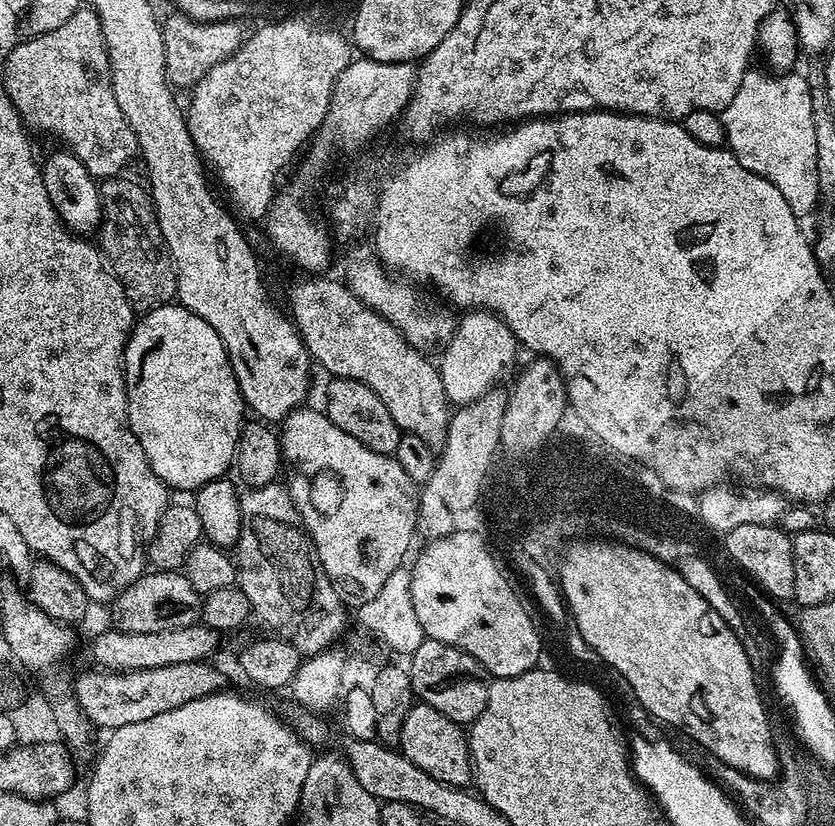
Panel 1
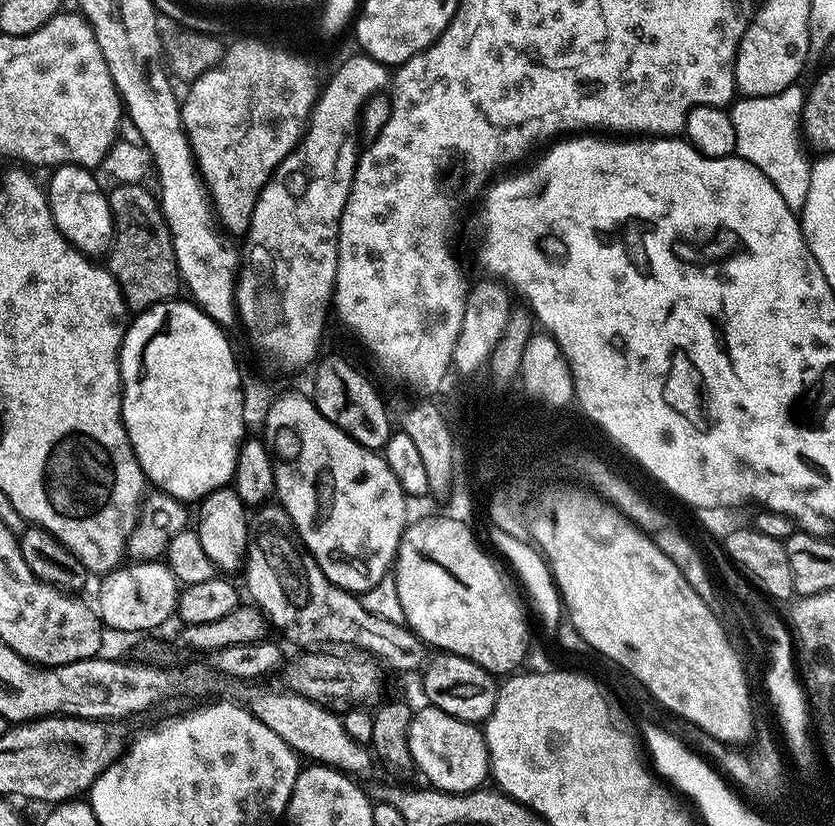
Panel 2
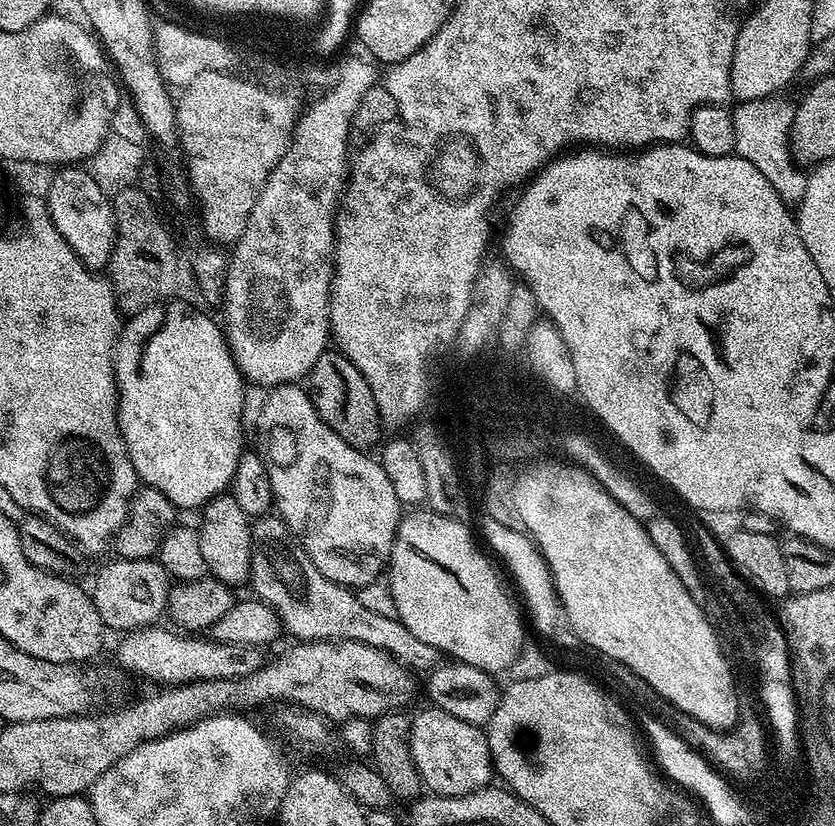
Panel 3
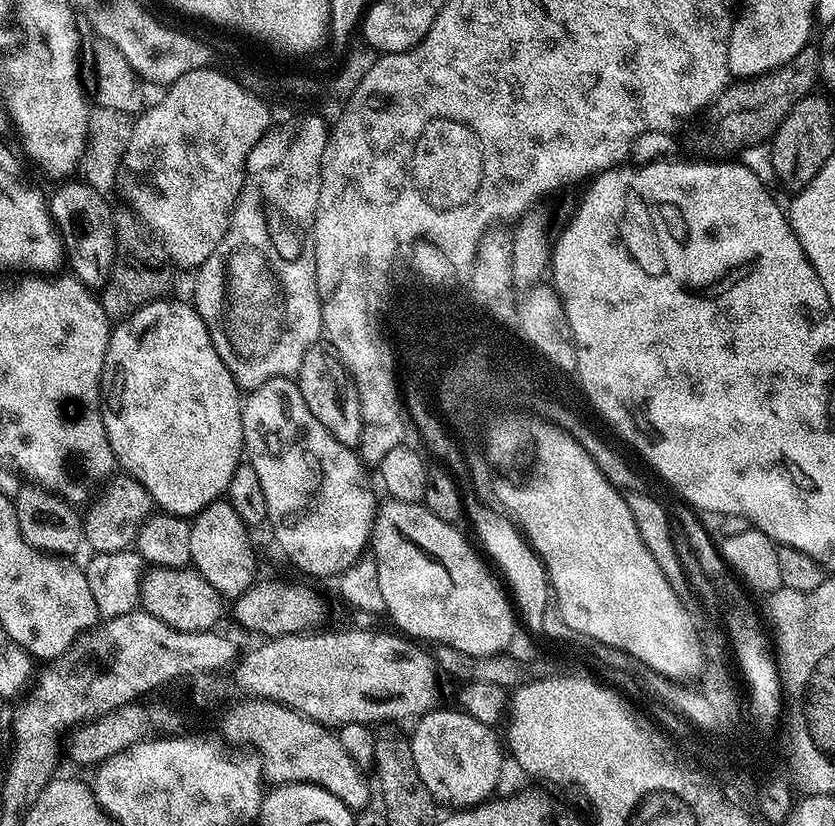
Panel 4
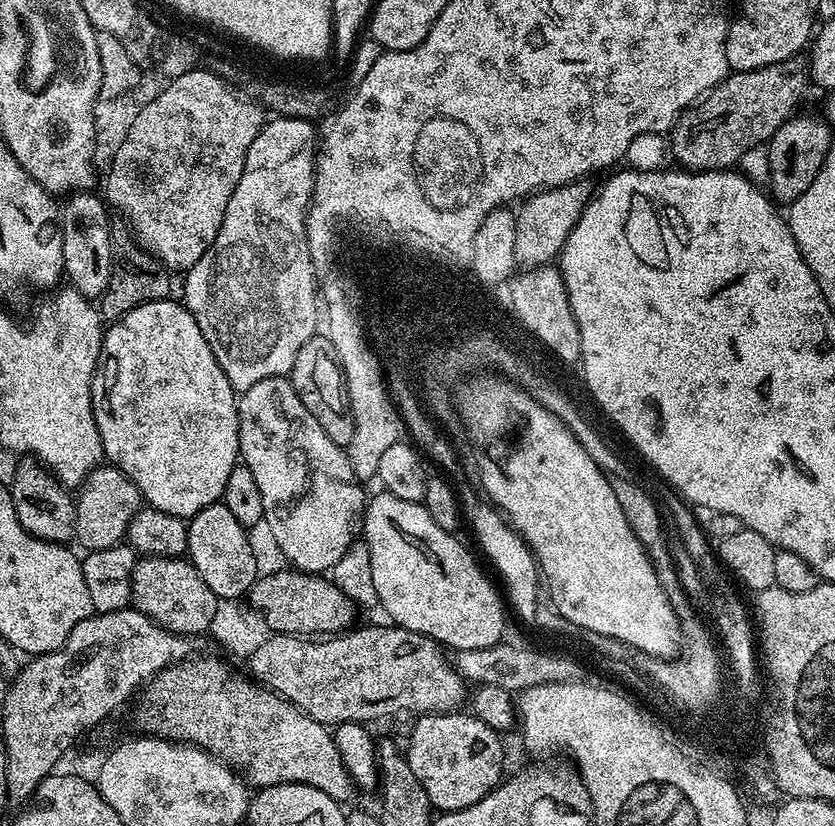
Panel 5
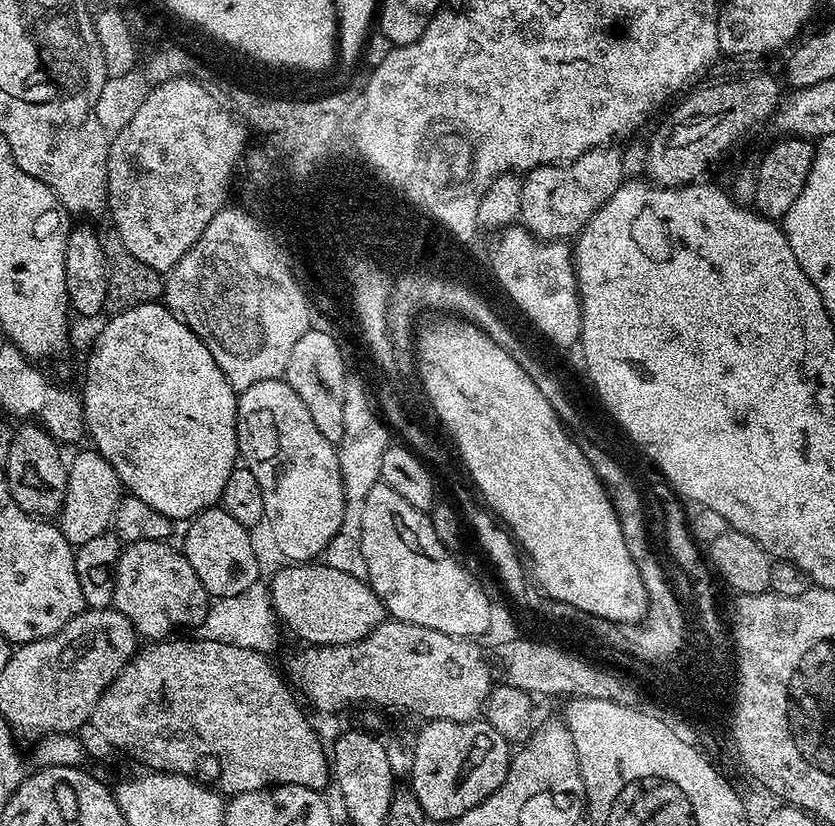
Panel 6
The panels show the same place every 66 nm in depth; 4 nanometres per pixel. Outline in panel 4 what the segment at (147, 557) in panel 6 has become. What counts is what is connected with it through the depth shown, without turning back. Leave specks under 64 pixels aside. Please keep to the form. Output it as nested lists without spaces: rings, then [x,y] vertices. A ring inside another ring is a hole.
[[[151,567],[144,575],[144,583],[140,587],[143,611],[149,612],[154,618],[166,622],[166,626],[174,626],[174,630],[183,632],[210,632],[217,627],[220,615],[226,612],[225,597],[220,595],[202,574],[195,568],[157,568]]]

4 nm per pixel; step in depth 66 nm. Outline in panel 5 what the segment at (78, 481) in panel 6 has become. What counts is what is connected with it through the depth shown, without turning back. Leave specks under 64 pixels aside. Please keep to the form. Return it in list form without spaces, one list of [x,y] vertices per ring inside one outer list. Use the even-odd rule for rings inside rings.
[[[101,466],[95,468],[84,479],[84,483],[78,489],[78,495],[75,497],[74,503],[76,506],[75,543],[80,543],[84,550],[102,550],[121,543],[127,537],[130,518],[134,518],[134,514],[142,507],[142,497],[136,489],[135,482],[124,471],[111,466]]]

